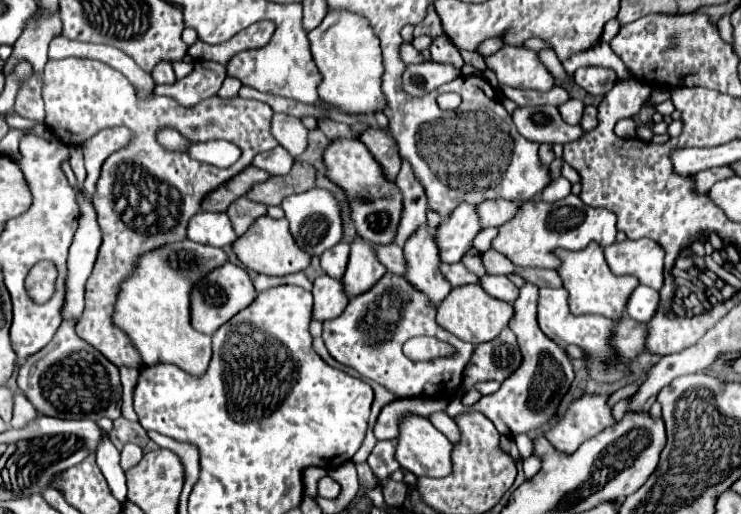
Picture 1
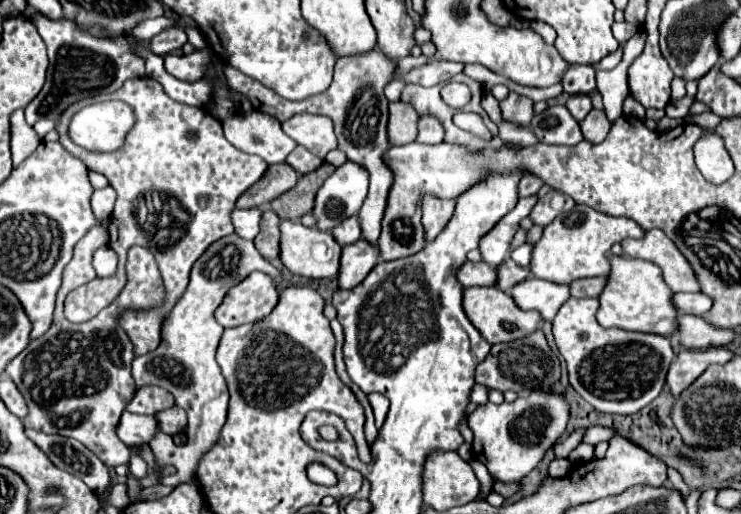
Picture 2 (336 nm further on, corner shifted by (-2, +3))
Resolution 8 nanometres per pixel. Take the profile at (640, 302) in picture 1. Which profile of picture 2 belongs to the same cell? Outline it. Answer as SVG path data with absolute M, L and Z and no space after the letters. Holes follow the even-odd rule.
M673 294L673 304L679 308L683 314L693 314L693 316L703 316L705 312L711 310L713 300L707 294Z

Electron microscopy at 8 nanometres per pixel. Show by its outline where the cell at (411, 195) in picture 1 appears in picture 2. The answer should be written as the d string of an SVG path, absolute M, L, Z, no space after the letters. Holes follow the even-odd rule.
M421 116L417 142L421 142L421 144L439 144L439 142L443 142L443 136L445 136L443 126L439 124L439 120L435 120L435 116Z

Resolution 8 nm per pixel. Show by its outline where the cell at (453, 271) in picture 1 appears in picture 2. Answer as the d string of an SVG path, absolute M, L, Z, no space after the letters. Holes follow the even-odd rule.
M511 258L505 260L505 264L501 264L499 268L499 282L497 288L503 288L503 292L511 292L511 288L523 280L527 280L531 276L529 268L523 268L519 264L515 264Z

